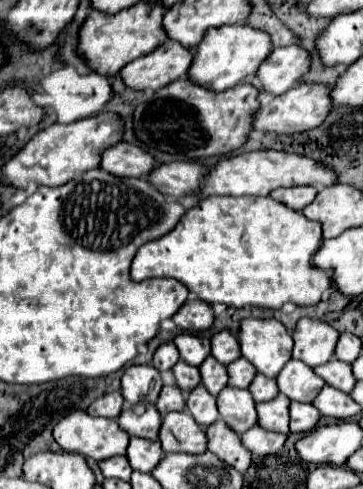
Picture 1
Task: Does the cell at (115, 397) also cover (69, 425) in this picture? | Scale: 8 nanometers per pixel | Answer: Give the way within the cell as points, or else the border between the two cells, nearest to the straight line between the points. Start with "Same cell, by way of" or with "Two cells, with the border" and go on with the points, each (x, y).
Two cells, with the border (86, 411), (87, 413), (90, 413), (90, 416), (117, 419)

